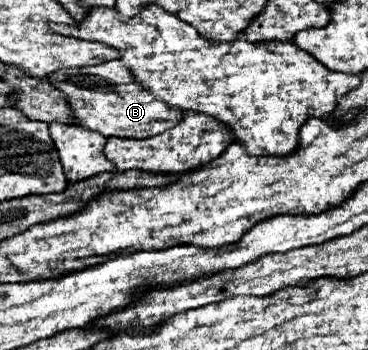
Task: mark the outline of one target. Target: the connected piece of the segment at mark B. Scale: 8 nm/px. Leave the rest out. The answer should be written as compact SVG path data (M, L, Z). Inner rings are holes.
M117 59L103 61L99 65L75 67L75 69L59 69L45 77L55 89L65 95L65 101L71 109L71 117L77 125L97 131L103 137L123 137L123 139L147 139L159 135L181 121L181 109L169 109L163 101L155 99L149 91L133 81L133 76L123 69ZM130 84L136 85L131 87Z

